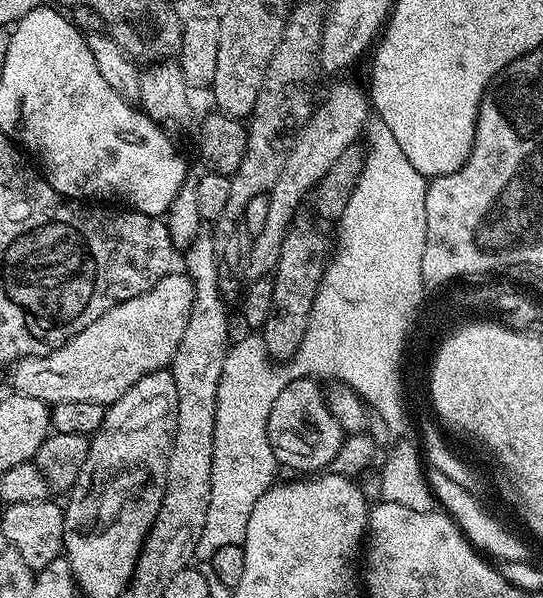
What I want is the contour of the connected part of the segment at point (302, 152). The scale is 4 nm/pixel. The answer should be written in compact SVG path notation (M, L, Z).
M338 84L326 96L322 105L313 109L310 121L300 130L296 138L296 146L288 158L280 178L276 178L276 186L268 193L268 222L260 234L250 242L250 252L246 256L244 272L250 280L258 280L262 276L270 276L280 262L280 250L284 246L284 238L288 234L294 217L299 215L302 203L307 203L320 178L336 166L336 158L348 150L348 146L359 143L364 129L371 119L372 105L367 93L362 92L354 84Z

